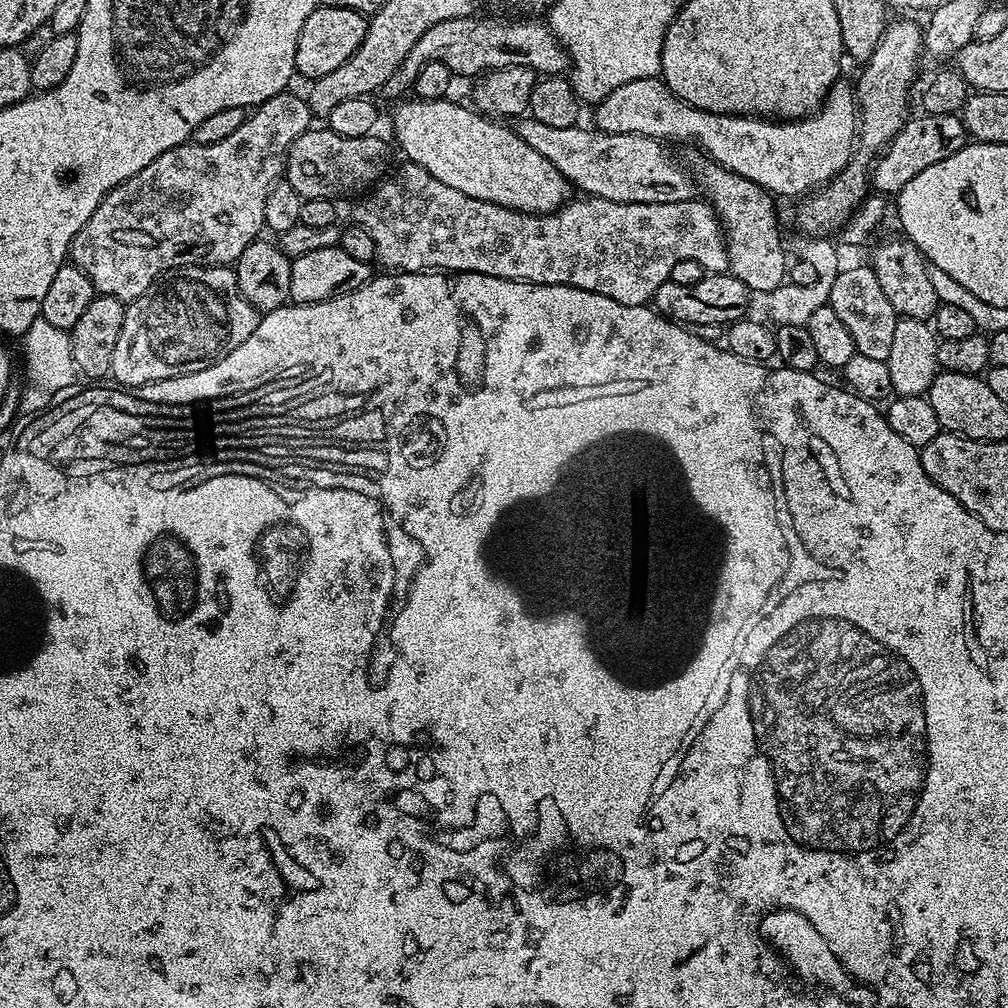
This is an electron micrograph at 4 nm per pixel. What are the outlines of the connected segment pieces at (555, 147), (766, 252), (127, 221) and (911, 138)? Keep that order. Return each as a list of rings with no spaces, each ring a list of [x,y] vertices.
[[[531,118],[519,121],[518,134],[526,146],[534,146],[568,180],[589,197],[600,196],[619,204],[682,202],[694,196],[694,180],[672,161],[661,141],[638,134],[610,134],[591,127],[559,128]]]
[[[700,158],[694,180],[704,193],[703,199],[716,211],[720,227],[724,229],[724,245],[728,247],[728,272],[743,282],[749,293],[767,294],[786,280],[784,244],[780,241],[780,224],[776,221],[776,204],[770,193],[754,182]]]
[[[285,90],[274,94],[266,102],[262,102],[258,107],[242,122],[234,134],[228,138],[223,138],[220,142],[214,142],[212,145],[202,145],[195,142],[179,144],[154,158],[146,170],[138,170],[130,179],[124,181],[116,188],[111,188],[102,198],[98,210],[90,214],[90,222],[78,230],[76,237],[72,239],[70,249],[71,263],[77,264],[78,267],[90,278],[90,282],[96,287],[97,293],[102,296],[113,296],[125,302],[131,302],[140,297],[149,286],[155,284],[157,280],[166,272],[171,272],[177,268],[185,266],[228,266],[240,257],[242,250],[250,246],[252,240],[261,235],[260,228],[265,227],[264,211],[266,210],[266,198],[268,191],[285,175],[285,164],[287,162],[288,148],[299,138],[302,133],[311,129],[314,124],[314,117],[307,99],[303,95],[295,96],[292,90]]]
[[[919,114],[913,115],[898,130],[898,134],[879,153],[874,167],[870,172],[870,184],[877,193],[899,194],[902,186],[910,182],[917,174],[922,174],[926,166],[934,166],[934,162],[942,162],[942,158],[950,158],[958,150],[962,150],[969,143],[968,131],[964,129],[964,121],[959,115],[948,114]]]

